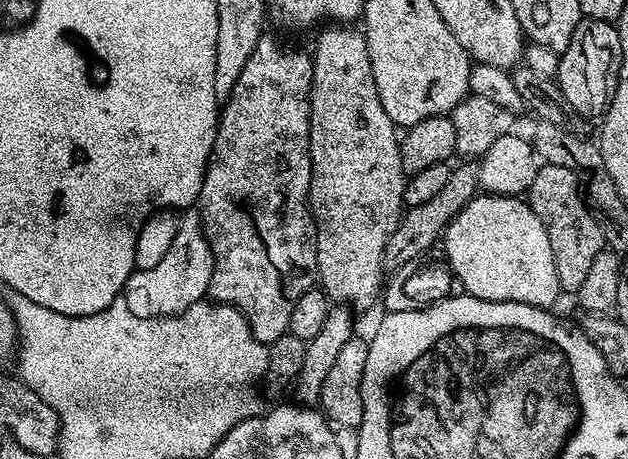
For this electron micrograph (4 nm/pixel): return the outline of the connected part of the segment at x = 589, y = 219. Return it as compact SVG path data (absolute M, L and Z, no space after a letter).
M542 164L534 173L533 182L529 184L527 204L535 211L547 231L555 259L555 275L559 275L562 290L569 295L576 294L595 255L603 251L599 223L583 196L583 185L578 174L562 165Z

